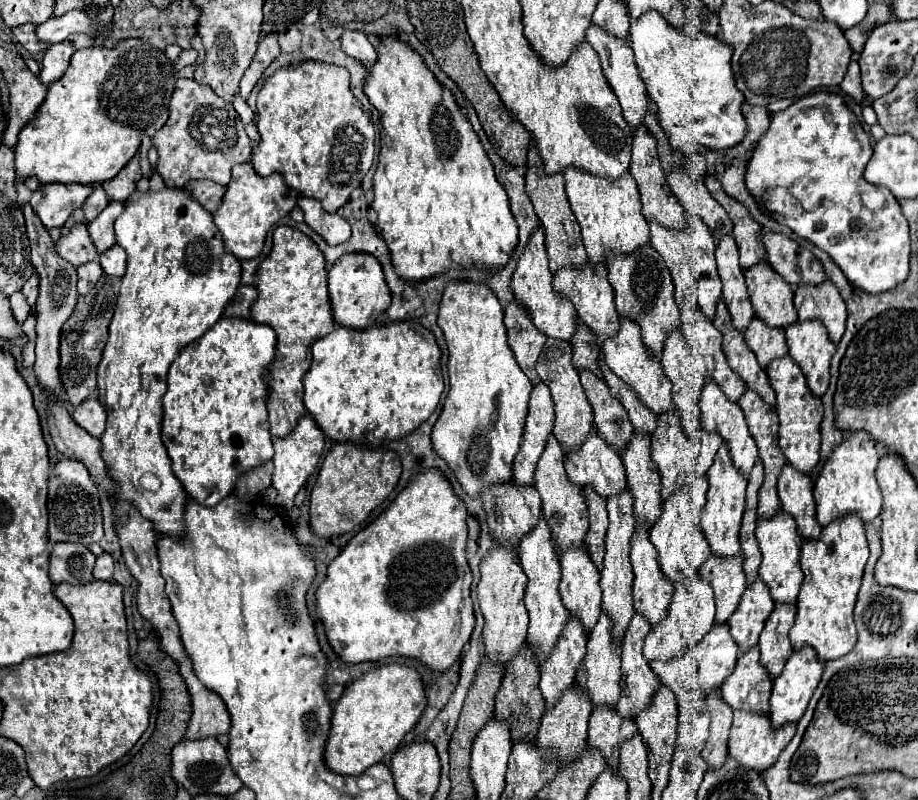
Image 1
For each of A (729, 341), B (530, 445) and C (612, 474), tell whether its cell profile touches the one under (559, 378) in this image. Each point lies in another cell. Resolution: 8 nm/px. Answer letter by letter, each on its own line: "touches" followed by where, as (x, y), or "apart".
A: apart
B: touches (553, 404)
C: touches (581, 445)

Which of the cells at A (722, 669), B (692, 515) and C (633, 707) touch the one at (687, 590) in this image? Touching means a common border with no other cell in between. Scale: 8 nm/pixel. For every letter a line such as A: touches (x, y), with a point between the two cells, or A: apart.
A: touches (701, 639)
B: touches (685, 579)
C: touches (643, 647)

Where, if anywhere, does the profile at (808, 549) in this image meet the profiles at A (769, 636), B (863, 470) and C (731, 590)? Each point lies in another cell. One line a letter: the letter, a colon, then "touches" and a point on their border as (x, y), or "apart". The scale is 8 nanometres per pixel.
A: touches (791, 627)
B: touches (844, 516)
C: apart

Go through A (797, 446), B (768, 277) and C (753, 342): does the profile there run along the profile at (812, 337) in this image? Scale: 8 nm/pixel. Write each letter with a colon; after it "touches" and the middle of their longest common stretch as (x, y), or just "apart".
A: touches (803, 376)
B: touches (790, 324)
C: touches (786, 342)

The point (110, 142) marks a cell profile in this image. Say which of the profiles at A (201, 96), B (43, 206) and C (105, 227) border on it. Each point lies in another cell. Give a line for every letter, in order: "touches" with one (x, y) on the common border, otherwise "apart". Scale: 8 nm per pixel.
A: touches (168, 109)
B: touches (67, 183)
C: apart

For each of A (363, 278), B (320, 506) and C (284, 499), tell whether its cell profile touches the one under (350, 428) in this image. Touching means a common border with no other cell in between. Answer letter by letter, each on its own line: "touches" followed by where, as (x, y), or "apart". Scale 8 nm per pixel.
A: touches (354, 328)
B: touches (356, 444)
C: touches (316, 424)

